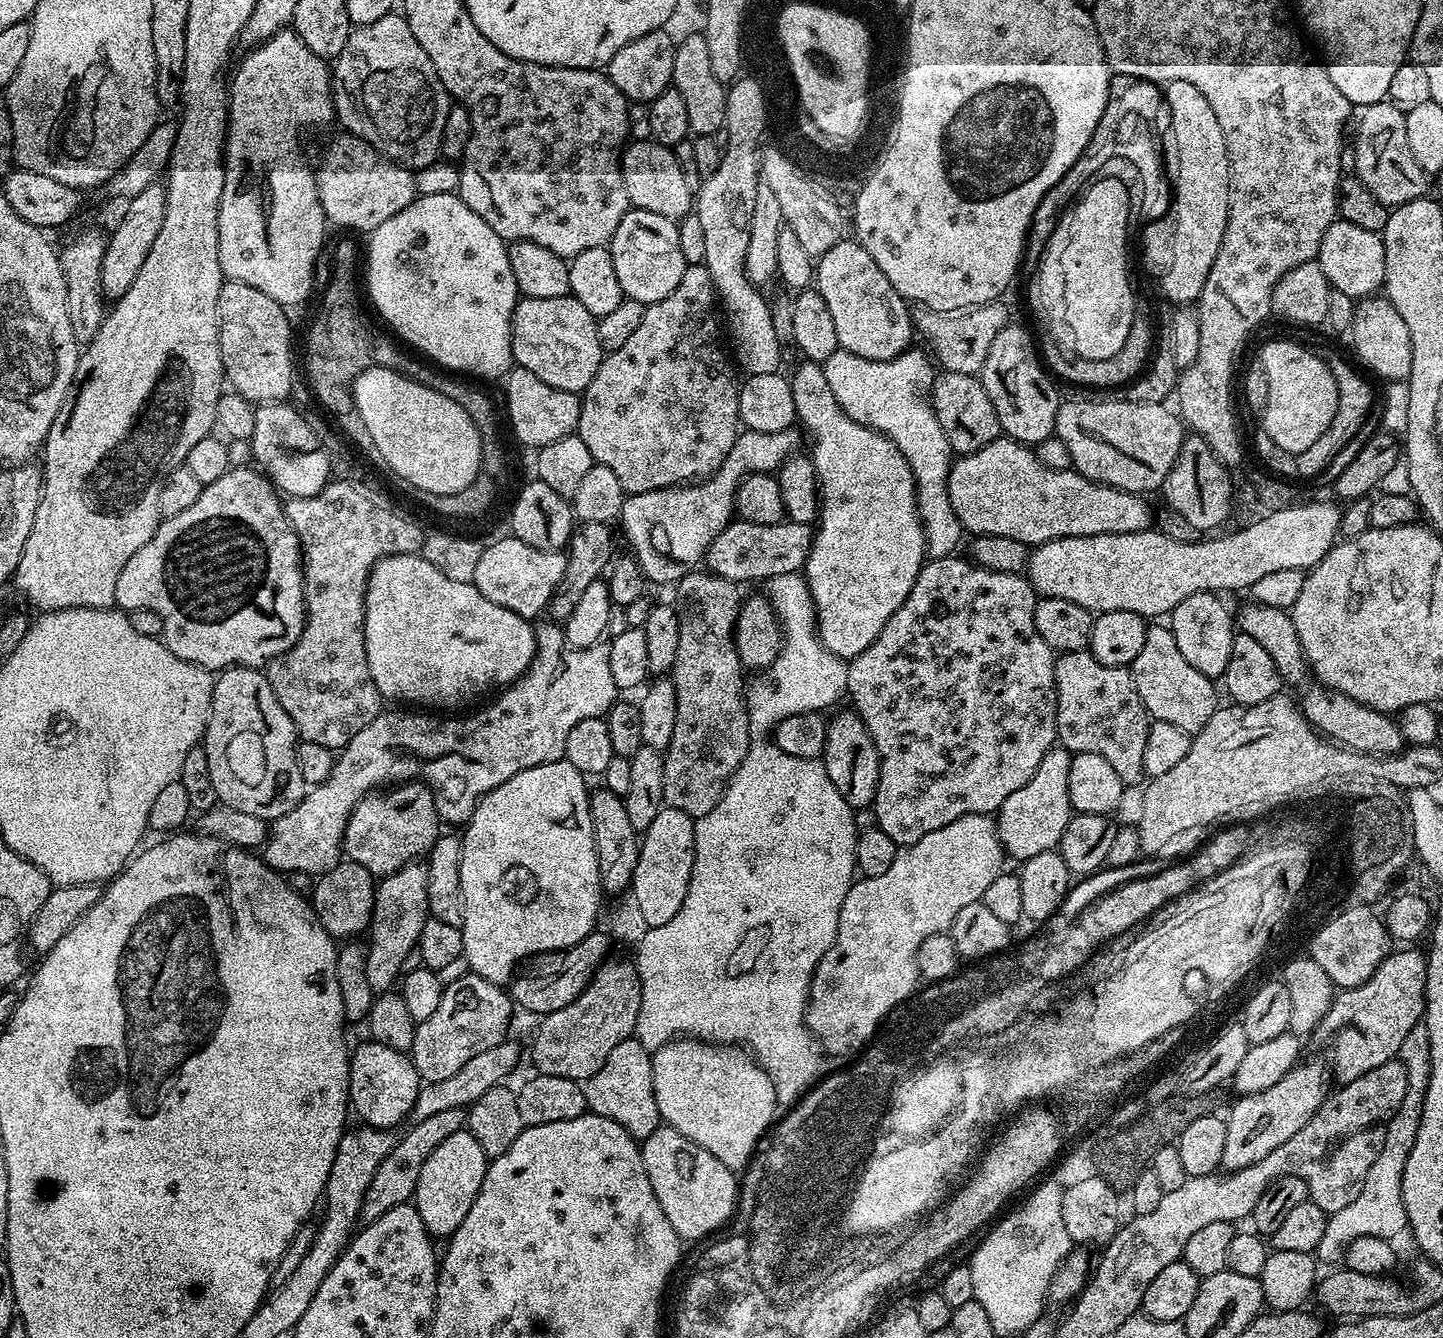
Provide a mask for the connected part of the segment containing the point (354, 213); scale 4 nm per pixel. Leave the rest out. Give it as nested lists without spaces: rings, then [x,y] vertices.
[[[339,134],[328,144],[320,165],[315,165],[316,189],[322,202],[324,219],[329,225],[353,228],[356,232],[371,234],[386,218],[394,218],[398,210],[406,210],[418,195],[416,177],[362,138]]]

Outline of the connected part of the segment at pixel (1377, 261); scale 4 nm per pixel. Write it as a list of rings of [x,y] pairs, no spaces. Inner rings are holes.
[[[1338,218],[1328,227],[1326,234],[1322,234],[1318,263],[1322,266],[1322,274],[1326,274],[1329,285],[1342,290],[1342,294],[1353,298],[1377,295],[1384,287],[1386,274],[1384,237],[1379,232],[1362,230],[1362,226],[1354,226],[1354,222]]]

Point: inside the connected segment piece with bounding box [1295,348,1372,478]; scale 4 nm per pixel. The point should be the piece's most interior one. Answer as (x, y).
(1354, 394)

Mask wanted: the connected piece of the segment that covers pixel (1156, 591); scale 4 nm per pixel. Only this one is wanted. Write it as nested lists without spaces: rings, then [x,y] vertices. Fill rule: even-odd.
[[[1314,498],[1308,504],[1290,506],[1290,510],[1268,512],[1261,520],[1229,536],[1220,536],[1217,540],[1198,538],[1194,542],[1174,542],[1174,538],[1158,530],[1058,538],[1037,544],[1031,549],[1026,576],[1041,597],[1066,598],[1066,602],[1078,602],[1078,606],[1093,614],[1126,610],[1145,618],[1164,618],[1172,613],[1178,602],[1190,598],[1190,594],[1225,594],[1236,592],[1239,588],[1251,590],[1254,582],[1258,582],[1258,578],[1263,578],[1265,574],[1275,574],[1277,570],[1310,570],[1322,562],[1324,555],[1340,536],[1341,509],[1329,500]]]

